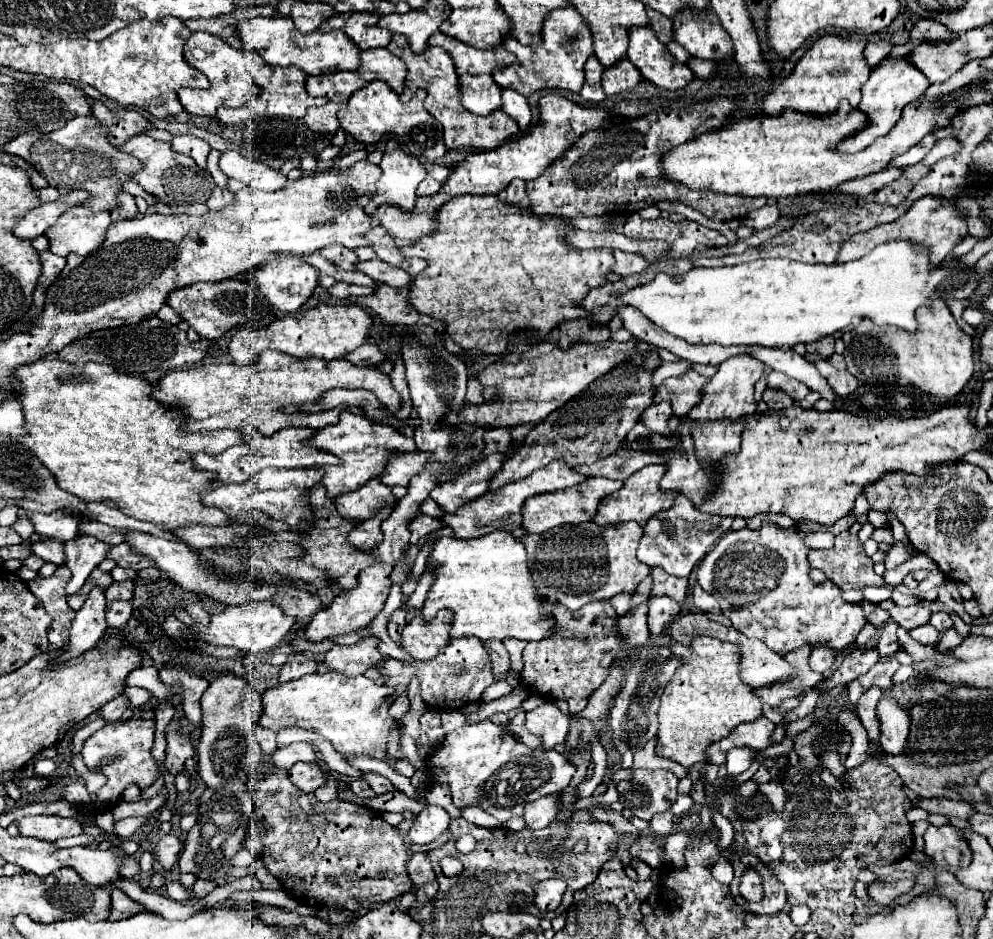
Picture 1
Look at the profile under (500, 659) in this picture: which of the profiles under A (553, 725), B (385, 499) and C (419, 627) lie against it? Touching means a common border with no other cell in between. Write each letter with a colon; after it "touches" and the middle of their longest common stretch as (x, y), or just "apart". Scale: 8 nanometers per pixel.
A: apart
B: apart
C: apart

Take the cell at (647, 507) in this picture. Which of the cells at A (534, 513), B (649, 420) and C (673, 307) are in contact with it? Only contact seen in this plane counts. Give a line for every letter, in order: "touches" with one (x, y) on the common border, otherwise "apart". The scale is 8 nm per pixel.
A: touches (605, 497)
B: apart
C: apart

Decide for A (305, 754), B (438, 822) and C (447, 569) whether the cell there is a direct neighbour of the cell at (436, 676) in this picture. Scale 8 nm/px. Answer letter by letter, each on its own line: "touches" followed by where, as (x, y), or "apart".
A: apart
B: apart
C: touches (468, 636)

